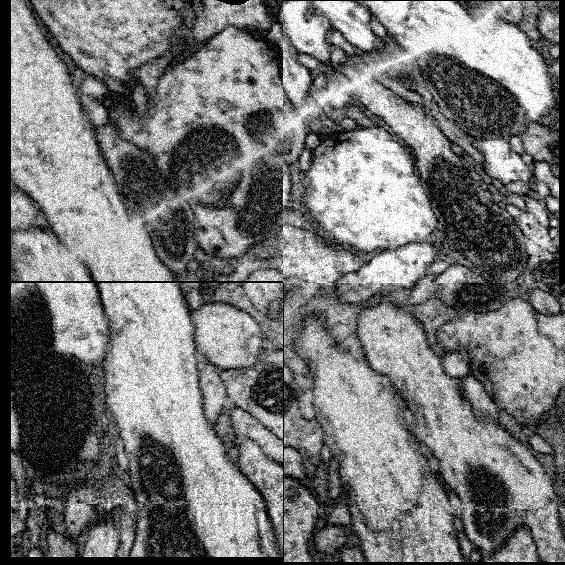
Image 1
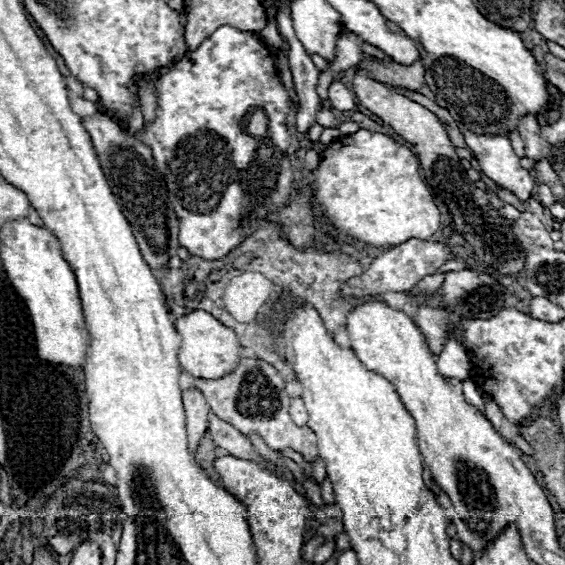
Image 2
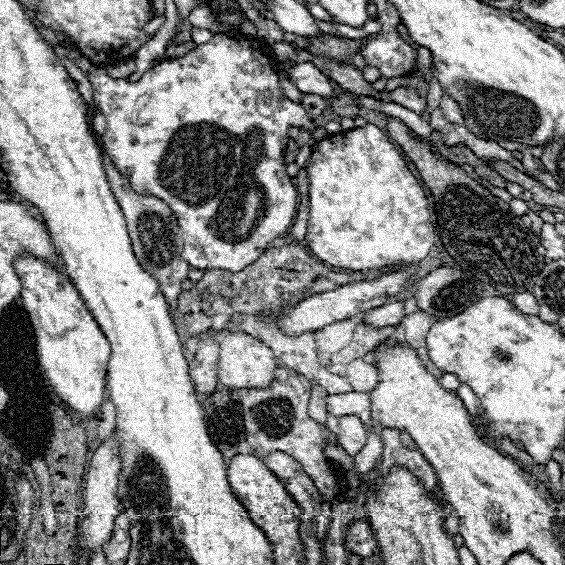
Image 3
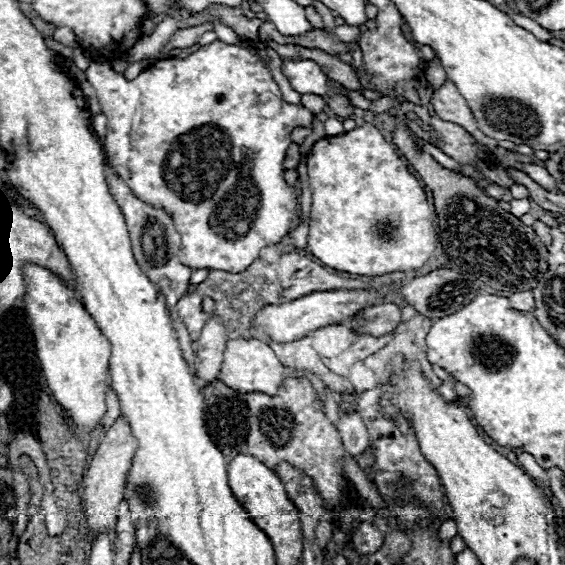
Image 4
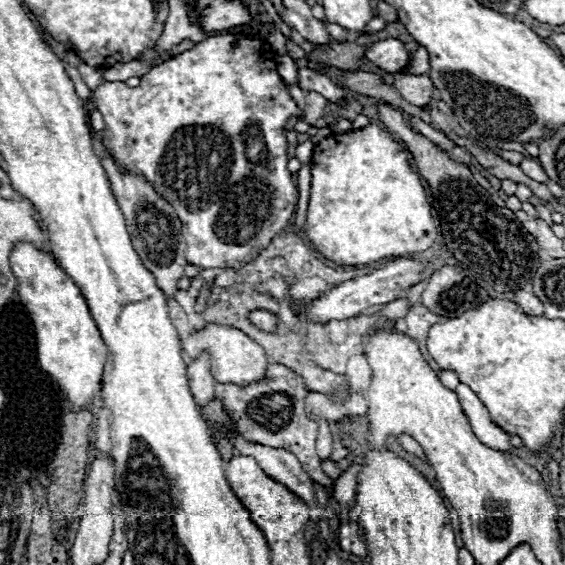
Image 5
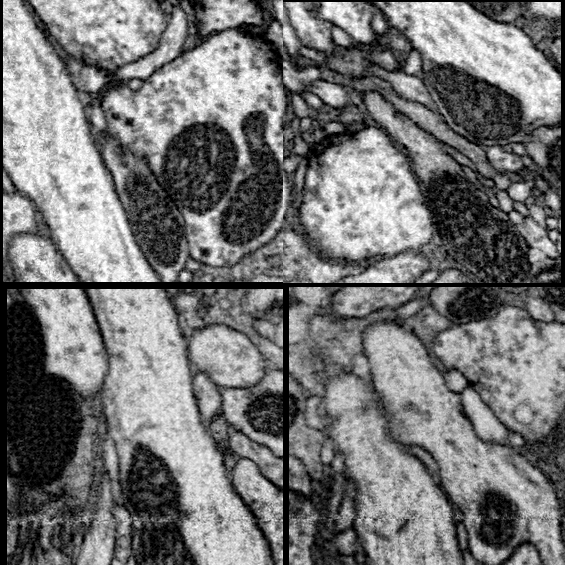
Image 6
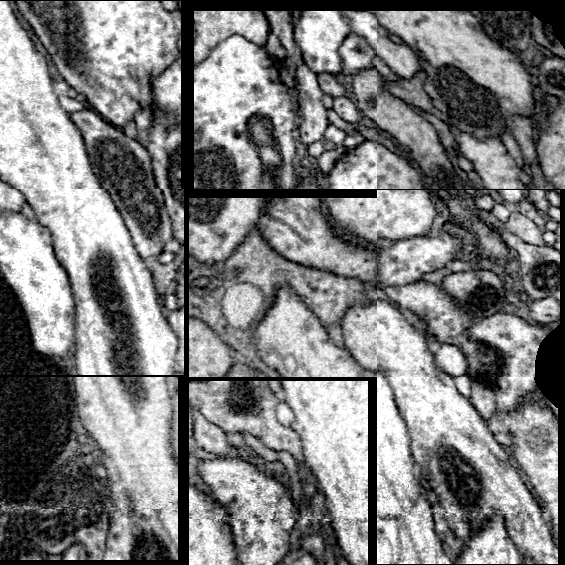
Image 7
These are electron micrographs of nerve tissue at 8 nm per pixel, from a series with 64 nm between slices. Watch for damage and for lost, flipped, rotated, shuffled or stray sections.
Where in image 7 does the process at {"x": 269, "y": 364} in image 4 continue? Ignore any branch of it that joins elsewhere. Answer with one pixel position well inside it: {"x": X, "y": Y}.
{"x": 206, "y": 359}

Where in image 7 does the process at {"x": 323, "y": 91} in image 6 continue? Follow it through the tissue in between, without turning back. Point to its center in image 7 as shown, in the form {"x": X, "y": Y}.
{"x": 346, "y": 108}

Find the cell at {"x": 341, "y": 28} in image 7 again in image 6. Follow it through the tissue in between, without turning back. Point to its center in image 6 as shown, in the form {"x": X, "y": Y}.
{"x": 314, "y": 33}

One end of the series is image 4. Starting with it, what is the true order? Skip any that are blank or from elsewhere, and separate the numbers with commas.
4, 3, 5, 6, 1, 2, 7

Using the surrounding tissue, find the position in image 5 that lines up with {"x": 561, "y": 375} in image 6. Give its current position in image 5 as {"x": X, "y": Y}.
{"x": 555, "y": 371}

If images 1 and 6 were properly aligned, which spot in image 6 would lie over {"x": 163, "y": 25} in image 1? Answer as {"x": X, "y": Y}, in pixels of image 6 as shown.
{"x": 160, "y": 23}

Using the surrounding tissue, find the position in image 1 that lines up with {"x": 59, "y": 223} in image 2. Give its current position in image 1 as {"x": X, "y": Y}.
{"x": 65, "y": 224}

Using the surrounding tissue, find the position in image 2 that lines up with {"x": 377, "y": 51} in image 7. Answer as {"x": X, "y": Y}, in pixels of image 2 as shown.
{"x": 377, "y": 40}

